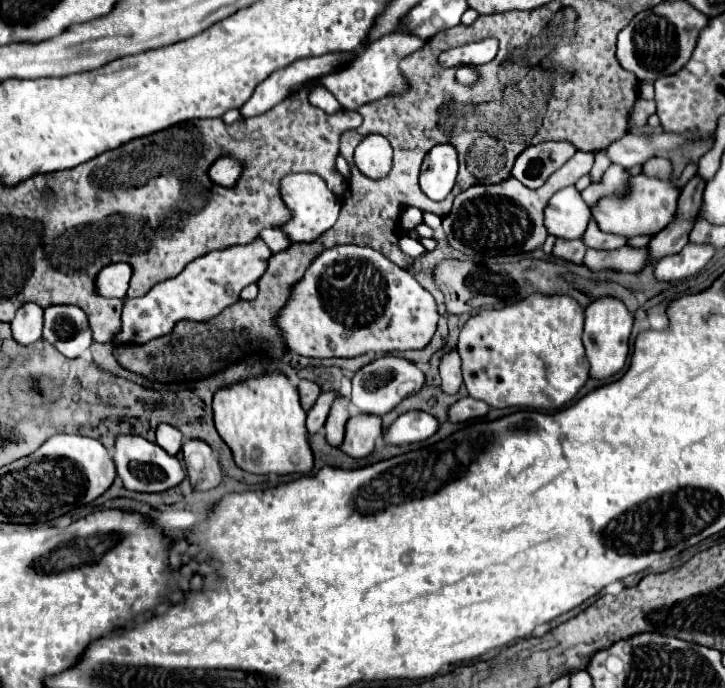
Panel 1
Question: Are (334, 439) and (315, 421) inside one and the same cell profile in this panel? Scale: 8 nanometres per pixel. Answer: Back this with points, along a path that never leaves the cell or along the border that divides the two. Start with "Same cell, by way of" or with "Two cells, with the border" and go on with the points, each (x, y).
Two cells, with the border (323, 430), (326, 419), (330, 414), (334, 401), (336, 401), (336, 399), (339, 399), (342, 396), (342, 394)

